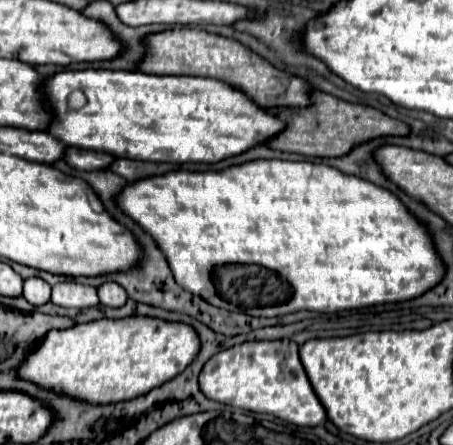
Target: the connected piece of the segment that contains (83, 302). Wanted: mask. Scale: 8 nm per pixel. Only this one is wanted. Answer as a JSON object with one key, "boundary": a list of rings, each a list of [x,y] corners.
{"boundary":[[[66,281],[52,287],[52,303],[58,307],[74,307],[74,309],[86,309],[98,305],[98,295],[94,287]]]}

